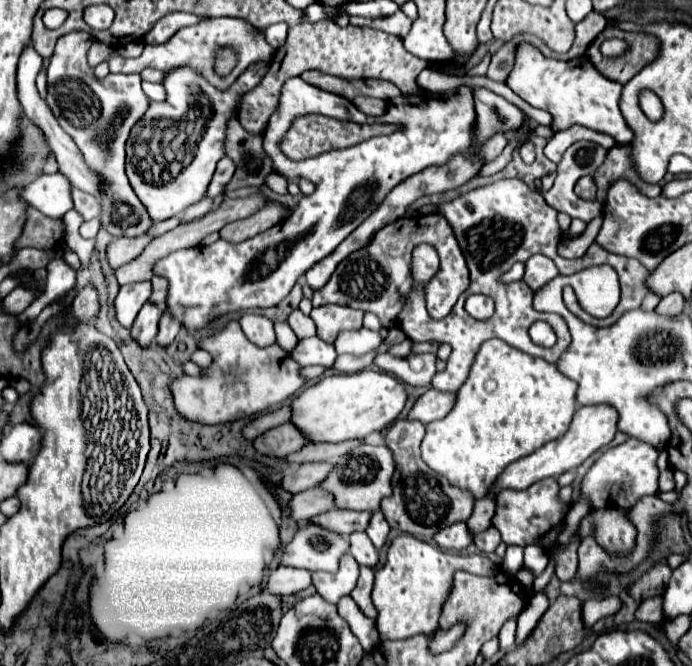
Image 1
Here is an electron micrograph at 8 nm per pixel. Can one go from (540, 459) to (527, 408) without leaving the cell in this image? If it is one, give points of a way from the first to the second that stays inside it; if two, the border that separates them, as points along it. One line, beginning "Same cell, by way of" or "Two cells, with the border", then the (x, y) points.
Two cells, with the border (513, 463), (529, 456), (529, 454), (538, 450), (547, 442), (556, 440), (563, 435)

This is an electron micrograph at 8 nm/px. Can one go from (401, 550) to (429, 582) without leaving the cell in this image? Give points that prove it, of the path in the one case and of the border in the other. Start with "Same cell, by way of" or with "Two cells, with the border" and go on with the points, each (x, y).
Same cell, by way of (417, 568)

